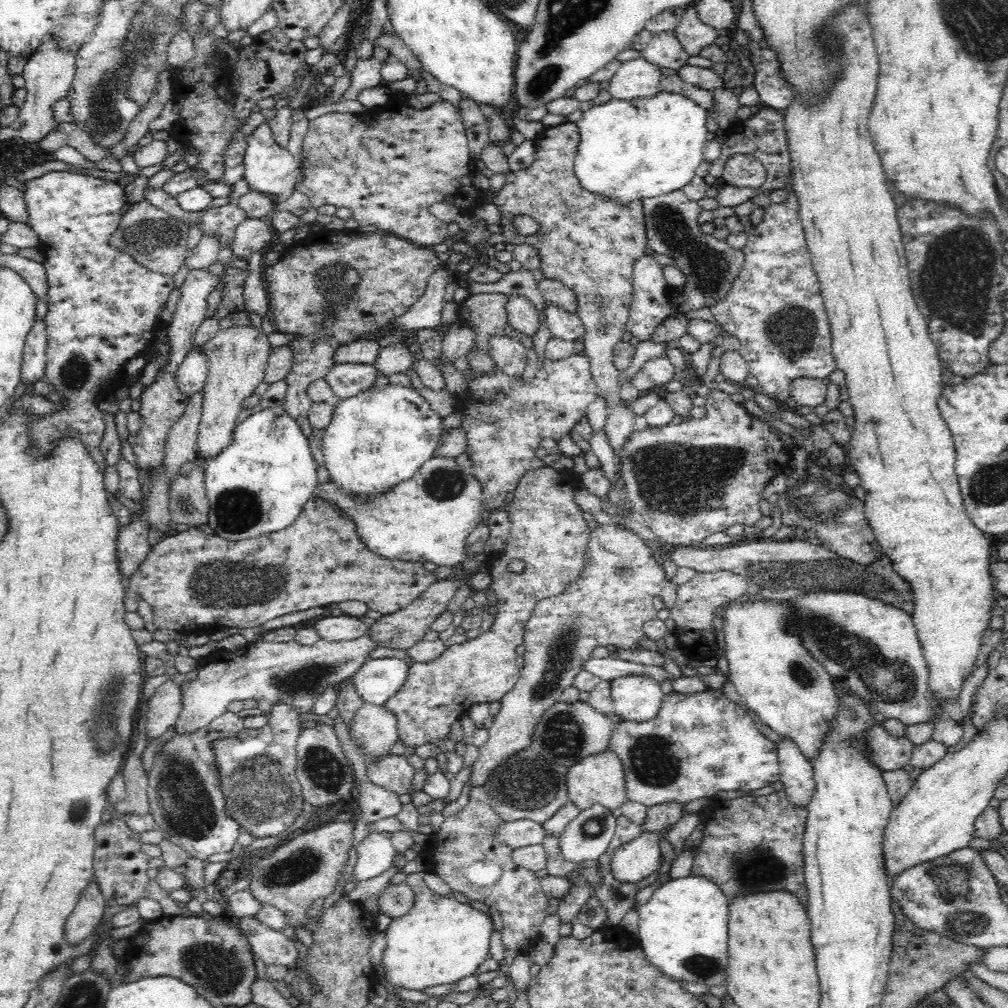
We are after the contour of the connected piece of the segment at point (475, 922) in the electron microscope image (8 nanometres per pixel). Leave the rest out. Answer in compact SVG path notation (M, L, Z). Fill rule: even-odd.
M423 873L406 875L415 900L404 916L393 918L386 932L383 967L386 973L377 979L390 990L394 986L415 991L443 984L453 984L472 976L478 966L491 958L490 936L494 925L490 915L476 910L467 903L438 895L423 879Z

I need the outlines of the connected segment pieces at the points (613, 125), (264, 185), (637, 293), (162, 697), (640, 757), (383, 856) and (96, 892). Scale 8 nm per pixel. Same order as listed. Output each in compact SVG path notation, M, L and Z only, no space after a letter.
M658 92L654 93L650 97L641 97L634 100L618 100L610 99L604 104L596 104L587 111L584 111L582 117L575 122L578 125L580 133L580 142L577 156L574 162L574 172L576 177L580 180L580 184L583 184L585 189L593 193L600 193L605 197L610 197L616 201L633 201L634 199L657 197L675 190L680 190L683 186L686 186L694 178L694 172L696 168L704 162L703 152L708 142L708 129L706 129L706 120L710 112L703 106L699 105L696 101L693 101L690 97L683 96L679 93L672 92Z
M265 120L248 137L246 145L243 177L248 181L248 190L276 197L276 206L272 211L280 211L280 208L283 209L283 202L295 191L296 175L302 167L301 164L296 162L296 158L288 152L288 148L282 149L275 144L271 126Z
M642 255L636 259L633 268L633 288L634 296L632 296L630 311L630 320L625 321L626 334L630 334L636 340L645 341L652 338L654 330L662 324L662 320L666 320L668 316L672 316L674 305L672 298L667 296L667 282L660 265L652 255Z
M172 677L159 686L148 699L146 714L147 744L156 739L173 726L182 710L183 696L180 685L172 681Z
M708 688L704 690L704 692L696 692L696 694L680 694L674 690L670 692L670 694L665 694L658 714L656 714L652 720L648 720L647 723L637 723L633 720L620 720L614 723L611 739L609 740L609 748L612 749L612 751L620 757L620 761L622 761L625 771L627 800L638 802L647 807L668 801L678 801L685 804L686 802L706 796L714 798L718 790L726 790L726 792L730 792L730 790L744 790L744 792L758 790L765 786L770 786L773 782L779 780L781 776L777 757L777 744L770 741L767 737L764 737L764 735L758 731L752 717L746 712L745 708L724 697L723 692L712 692L711 689Z
M378 832L370 833L357 846L357 861L348 882L368 880L382 874L393 865L396 855L390 838Z
M93 879L79 895L74 910L67 918L63 939L70 946L76 946L82 940L86 940L90 934L95 932L96 926L102 920L105 906L104 896Z

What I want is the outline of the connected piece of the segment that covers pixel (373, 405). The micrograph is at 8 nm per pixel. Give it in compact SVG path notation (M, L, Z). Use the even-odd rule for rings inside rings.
M388 383L386 386L364 389L362 392L340 399L334 404L332 420L323 432L325 468L330 478L347 492L356 494L380 494L412 478L425 460L431 459L440 446L442 420L430 404L414 387Z

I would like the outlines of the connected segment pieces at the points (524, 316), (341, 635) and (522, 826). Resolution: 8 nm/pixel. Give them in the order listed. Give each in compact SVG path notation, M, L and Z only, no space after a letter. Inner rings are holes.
M510 295L505 305L505 314L514 330L523 332L530 338L533 338L539 329L539 317L535 306L522 296Z
M327 614L316 621L315 630L322 640L356 640L369 632L369 626L364 623L363 618L350 615L333 616Z
M522 819L504 822L494 832L494 837L513 849L517 849L535 844L542 845L547 833L543 824L530 819Z

